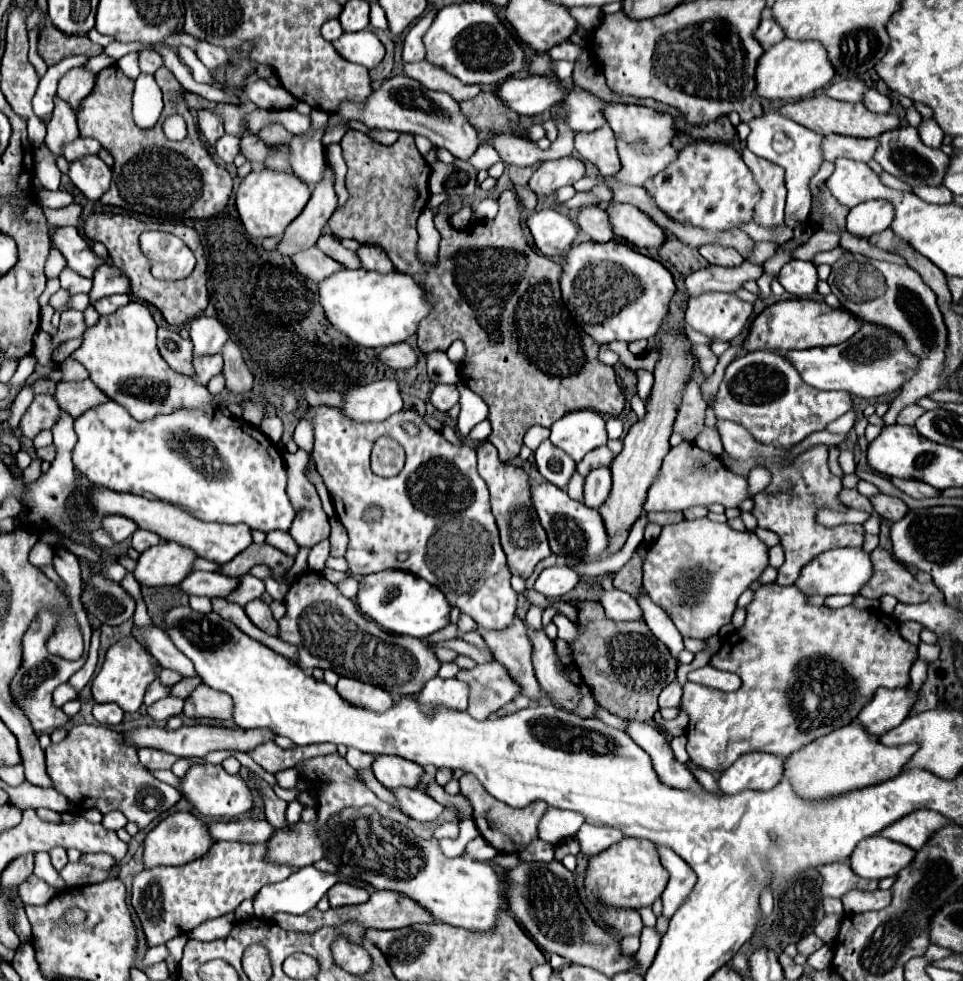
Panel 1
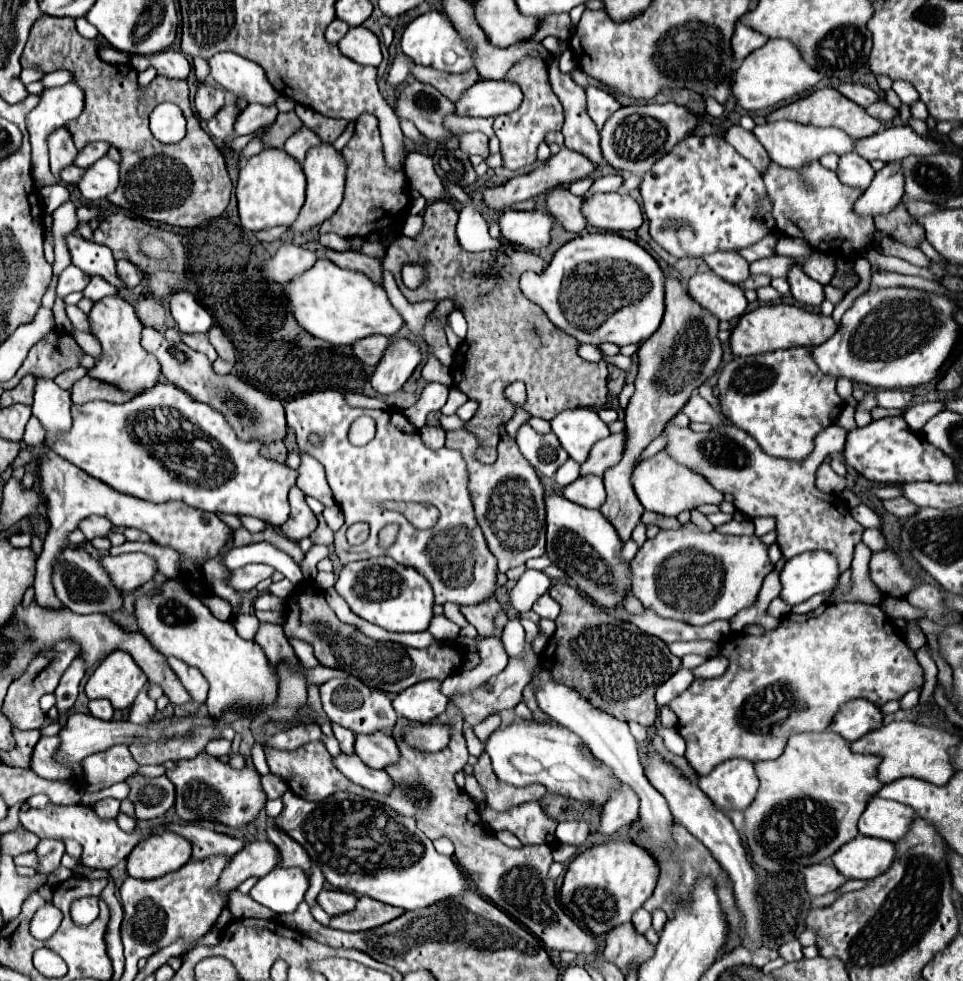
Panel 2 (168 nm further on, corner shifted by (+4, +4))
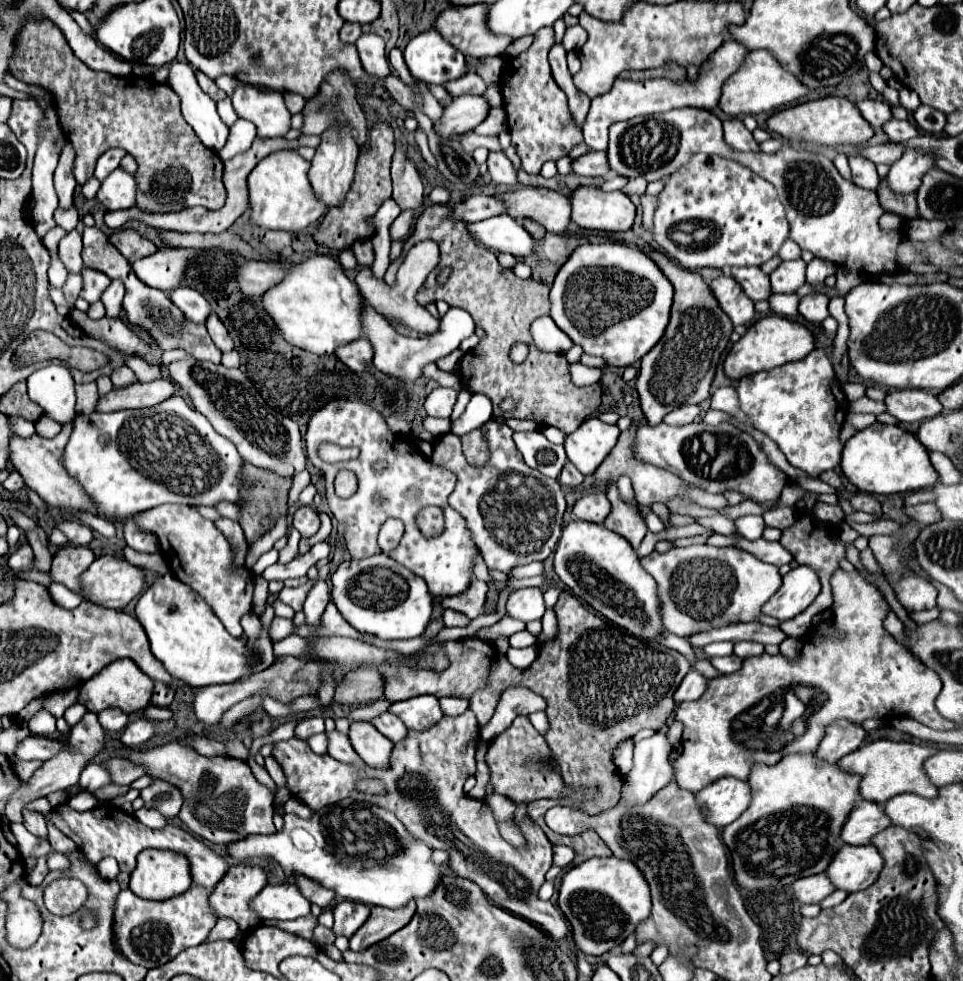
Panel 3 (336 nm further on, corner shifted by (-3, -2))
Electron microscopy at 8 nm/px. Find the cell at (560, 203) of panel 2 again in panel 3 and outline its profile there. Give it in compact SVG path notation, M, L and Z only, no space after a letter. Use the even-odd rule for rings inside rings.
M517 188L513 192L495 194L507 208L513 220L531 218L539 222L547 232L567 234L571 222L571 202L567 196L547 188Z

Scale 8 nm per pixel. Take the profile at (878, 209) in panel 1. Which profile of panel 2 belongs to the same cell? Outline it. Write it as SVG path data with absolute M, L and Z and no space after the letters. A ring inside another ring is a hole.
M888 162L880 172L876 172L872 184L856 200L854 212L870 218L888 214L900 204L902 194L904 194L904 178L900 176L900 168Z

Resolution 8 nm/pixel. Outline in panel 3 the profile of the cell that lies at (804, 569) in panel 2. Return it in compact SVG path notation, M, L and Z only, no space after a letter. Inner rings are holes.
M797 566L783 576L779 592L763 604L763 614L777 620L791 620L801 614L819 594L819 578L807 566Z

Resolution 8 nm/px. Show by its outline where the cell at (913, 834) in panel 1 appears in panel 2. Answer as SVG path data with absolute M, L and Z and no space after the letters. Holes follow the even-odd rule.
M874 796L858 820L858 832L898 842L908 834L908 824L912 824L914 818L916 812L910 806Z

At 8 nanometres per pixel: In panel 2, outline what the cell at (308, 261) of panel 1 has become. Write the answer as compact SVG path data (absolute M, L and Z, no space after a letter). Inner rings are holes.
M284 244L278 248L276 256L270 258L264 264L264 276L268 280L286 284L292 278L304 274L306 270L310 270L314 266L318 258L314 256L314 252L302 248L302 246L294 246L294 244Z

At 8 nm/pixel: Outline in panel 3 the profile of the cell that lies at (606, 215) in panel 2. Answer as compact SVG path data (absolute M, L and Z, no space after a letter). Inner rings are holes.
M579 186L569 194L571 220L597 232L625 232L633 226L635 206L623 192L603 192L597 186Z

